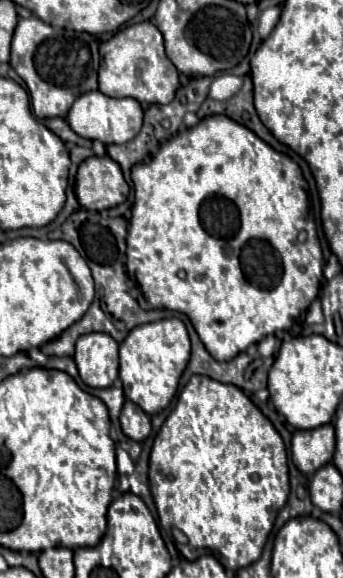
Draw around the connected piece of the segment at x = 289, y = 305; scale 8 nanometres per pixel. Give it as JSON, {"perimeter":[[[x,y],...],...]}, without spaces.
{"perimeter":[[[210,115],[202,119],[196,127],[178,131],[170,141],[166,141],[158,155],[150,159],[150,163],[140,163],[132,167],[132,183],[134,183],[134,207],[128,229],[128,251],[126,251],[126,269],[130,279],[134,277],[140,289],[140,307],[142,309],[170,309],[188,315],[200,341],[216,357],[218,361],[230,361],[232,357],[244,353],[252,343],[258,343],[262,337],[272,335],[276,331],[290,331],[296,323],[300,323],[310,307],[310,303],[318,297],[320,281],[322,281],[322,249],[316,235],[314,217],[308,211],[308,195],[304,191],[304,177],[300,167],[288,159],[286,155],[274,151],[268,143],[264,143],[256,133],[248,127],[238,125],[226,115]]]}

